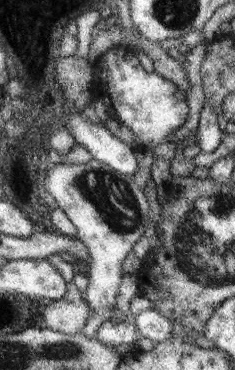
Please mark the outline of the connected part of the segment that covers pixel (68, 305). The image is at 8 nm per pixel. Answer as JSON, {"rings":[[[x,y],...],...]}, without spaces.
{"rings":[[[73,280],[65,286],[67,291],[64,296],[58,300],[50,300],[43,309],[43,321],[53,331],[75,335],[83,331],[93,310],[86,304],[82,298],[83,293],[75,286]]]}

